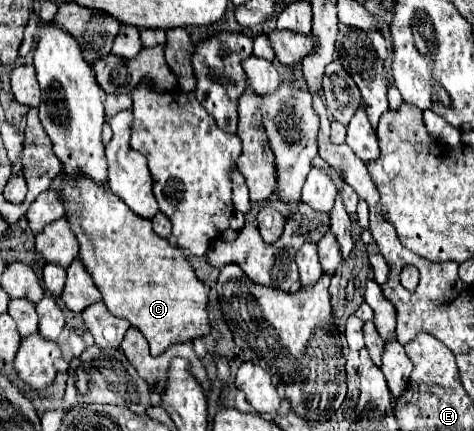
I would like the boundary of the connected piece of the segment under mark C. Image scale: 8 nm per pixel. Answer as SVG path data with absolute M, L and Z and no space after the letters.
M62 174L56 178L60 182L60 200L66 210L64 218L70 222L70 230L78 240L78 258L82 260L84 268L96 282L96 286L102 290L102 300L112 310L114 316L128 320L134 328L138 328L144 338L150 344L150 354L158 356L164 352L170 344L192 340L194 336L208 334L208 314L206 314L206 302L208 294L202 286L202 282L196 278L190 262L186 260L184 252L180 248L174 248L168 244L168 240L160 238L152 230L152 222L146 218L136 216L116 194L112 194L108 188L100 186L98 182L92 182L88 176L76 174Z

